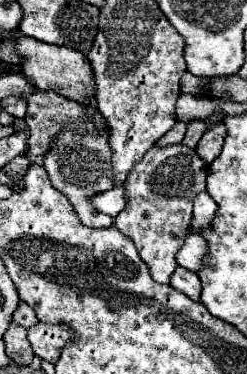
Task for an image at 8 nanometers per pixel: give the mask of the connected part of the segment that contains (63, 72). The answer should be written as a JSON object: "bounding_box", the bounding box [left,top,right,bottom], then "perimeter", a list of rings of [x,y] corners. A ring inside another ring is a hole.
{"bounding_box":[18,34,96,102],"perimeter":[[[22,34],[18,36],[18,52],[26,58],[22,64],[22,74],[28,76],[38,90],[52,90],[76,102],[88,102],[94,98],[96,78],[92,74],[92,66],[88,58],[82,52],[66,48],[66,46],[46,44],[36,38],[22,36]]]}

